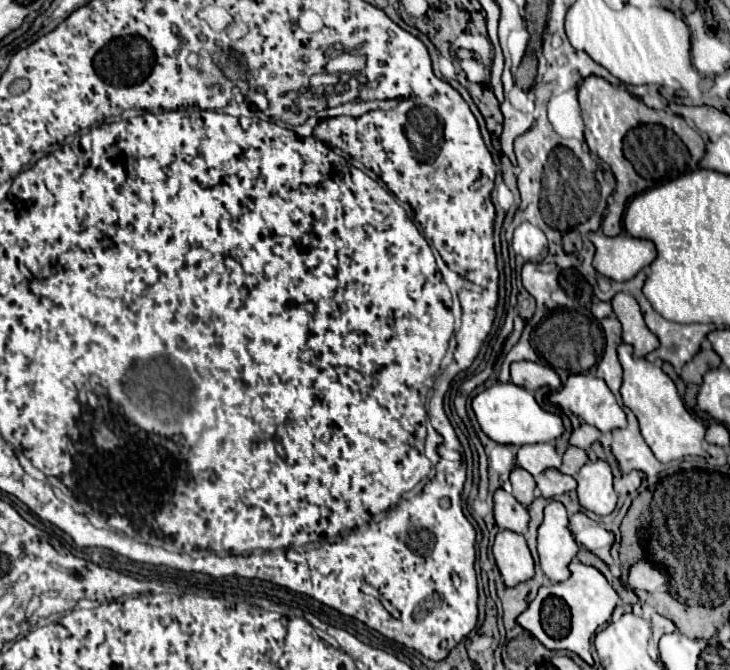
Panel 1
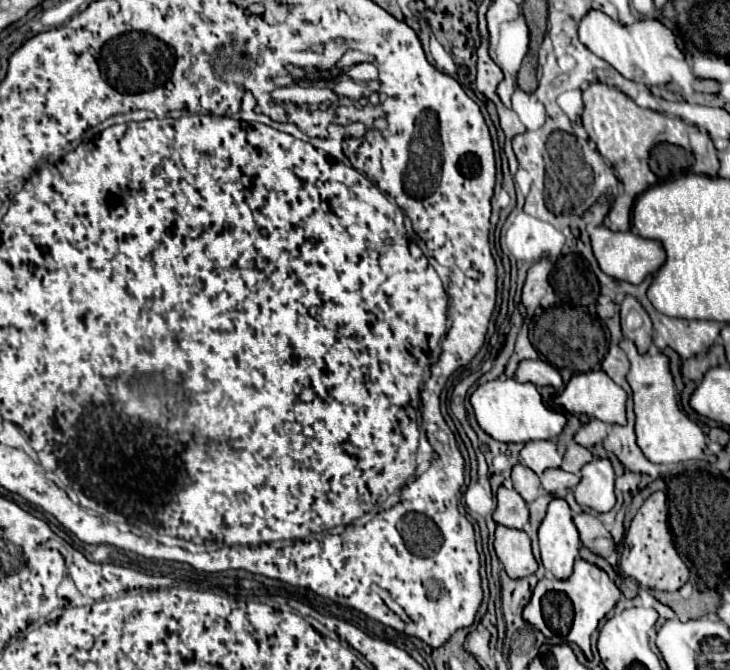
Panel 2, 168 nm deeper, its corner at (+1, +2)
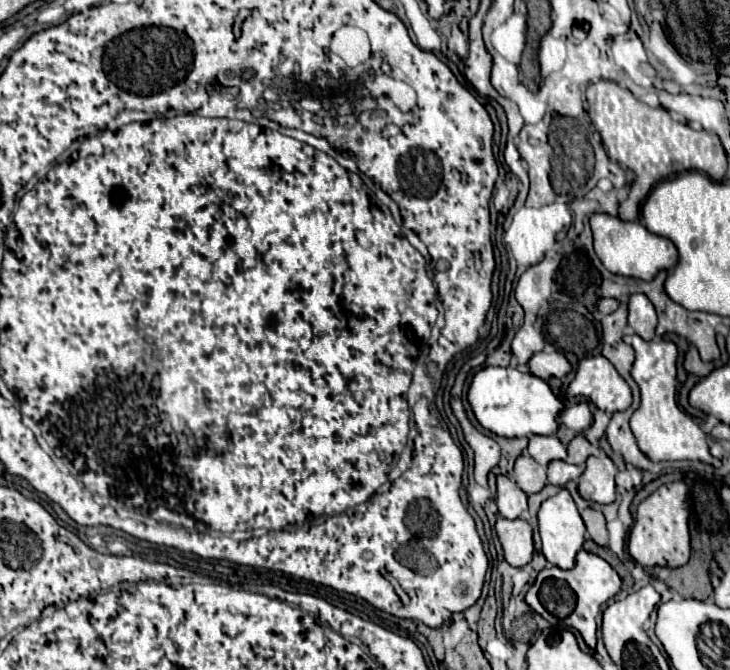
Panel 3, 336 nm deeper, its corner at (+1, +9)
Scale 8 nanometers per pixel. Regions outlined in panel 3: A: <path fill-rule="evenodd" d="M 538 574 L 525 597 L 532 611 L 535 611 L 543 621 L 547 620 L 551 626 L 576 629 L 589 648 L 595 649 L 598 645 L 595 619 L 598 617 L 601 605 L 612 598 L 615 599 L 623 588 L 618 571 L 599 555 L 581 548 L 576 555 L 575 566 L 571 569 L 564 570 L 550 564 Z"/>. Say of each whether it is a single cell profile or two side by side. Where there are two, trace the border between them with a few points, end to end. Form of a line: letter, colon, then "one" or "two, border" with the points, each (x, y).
A: one

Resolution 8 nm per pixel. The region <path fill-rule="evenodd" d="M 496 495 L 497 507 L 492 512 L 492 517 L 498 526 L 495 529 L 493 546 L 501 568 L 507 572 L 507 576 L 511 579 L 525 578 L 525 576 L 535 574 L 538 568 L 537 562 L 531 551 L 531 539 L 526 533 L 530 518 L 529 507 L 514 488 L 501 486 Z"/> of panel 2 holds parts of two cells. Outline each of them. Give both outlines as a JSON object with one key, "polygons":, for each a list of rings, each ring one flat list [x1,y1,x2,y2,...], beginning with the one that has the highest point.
{"polygons":[[[501,486,496,495,497,507,492,512,496,524,526,530,530,518,529,507,520,494,514,488]],[[498,525,495,529,493,546,501,568,511,579,525,578,535,574,537,562,532,554,531,539,526,530,516,530]]]}

